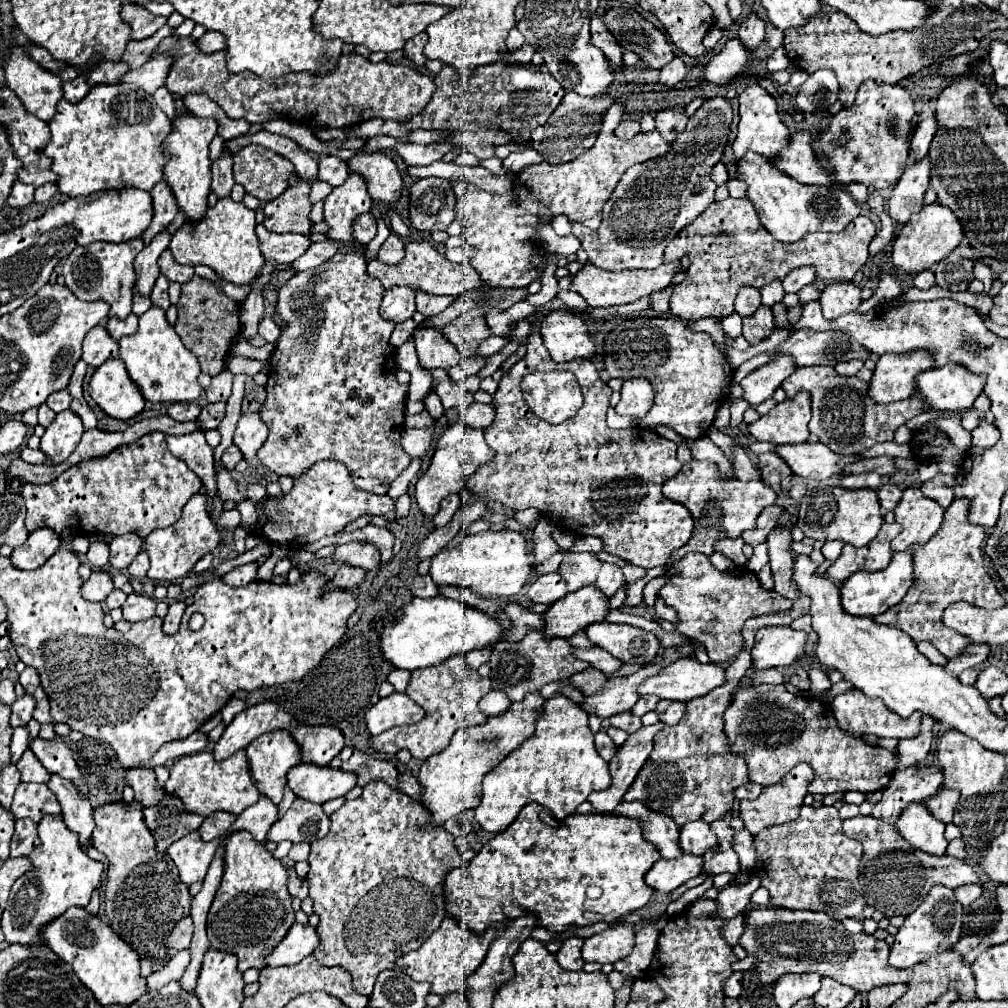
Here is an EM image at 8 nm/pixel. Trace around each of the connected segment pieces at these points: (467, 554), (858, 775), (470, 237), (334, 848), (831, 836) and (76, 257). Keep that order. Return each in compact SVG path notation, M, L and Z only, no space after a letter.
M482 531L476 535L468 535L458 547L442 549L430 563L430 577L440 585L456 585L464 589L472 589L476 595L486 597L510 597L516 595L532 567L528 565L526 555L526 539L516 531Z
M784 685L738 689L724 713L724 727L732 751L748 763L750 781L760 783L762 787L780 781L794 765L808 763L814 769L814 779L808 787L812 795L846 791L874 793L886 789L898 765L898 749L868 745L860 737L840 731L828 703L792 695Z
M614 102L604 115L600 135L590 151L578 159L564 165L550 165L542 161L540 165L526 167L512 181L510 197L492 195L480 191L474 185L468 185L464 203L456 205L458 221L462 211L462 227L466 245L474 247L476 253L470 259L470 265L480 273L482 281L490 287L528 287L534 279L542 277L532 265L532 257L540 253L538 229L542 221L552 221L556 215L566 215L570 221L582 223L590 229L598 229L602 221L602 207L612 197L620 177L628 167L660 157L666 153L668 143L660 133L642 133L630 141L622 141L614 135L614 129L620 124L623 114L621 104Z
M370 781L366 787L364 787L364 793L354 799L354 801L346 801L336 813L332 813L332 827L328 831L326 837L318 839L318 841L312 841L312 851L310 851L310 857L308 857L308 863L310 863L310 871L306 875L308 879L308 889L310 889L310 897L314 899L314 913L320 917L320 923L316 927L318 935L320 935L320 945L316 947L314 951L314 957L326 965L326 967L334 967L334 965L340 965L342 969L346 969L350 975L352 975L352 981L354 981L354 989L360 993L360 995L370 995L372 993L372 987L374 987L374 981L378 977L380 971L384 969L394 969L396 967L396 959L402 957L404 953L408 951L416 951L438 927L440 923L444 921L446 917L446 911L444 911L444 877L448 875L450 869L454 867L460 867L464 865L464 861L460 859L460 853L454 845L454 837L444 829L444 827L436 827L432 831L422 831L420 825L426 825L428 821L428 813L426 809L412 797L404 795L402 791L396 791L392 789L390 785L386 785L384 781Z
M804 805L796 821L768 827L754 837L756 863L752 873L770 891L770 905L784 909L822 911L860 917L866 903L858 883L862 845L842 833L836 807Z
M140 239L120 245L96 241L88 247L76 247L62 261L62 275L66 287L82 301L106 301L110 305L108 317L128 317L132 313L132 289L134 289L134 259L144 249Z

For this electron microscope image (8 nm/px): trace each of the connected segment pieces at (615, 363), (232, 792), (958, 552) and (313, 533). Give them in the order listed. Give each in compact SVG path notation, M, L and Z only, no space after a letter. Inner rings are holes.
M678 317L622 321L606 337L606 371L612 377L644 377L654 387L654 405L638 421L644 429L656 431L664 425L686 439L698 439L712 427L718 407L730 395L732 367L726 355L714 347L708 333L696 333Z
M200 751L194 755L180 757L170 767L170 779L166 781L164 789L170 795L182 799L184 811L198 813L202 817L208 817L216 811L240 815L246 807L254 805L260 799L260 793L250 779L250 767L244 751L234 753L226 761L216 761L210 751Z
M952 501L944 513L944 525L926 545L912 547L914 557L914 583L908 589L906 597L888 609L882 615L876 615L874 621L880 625L894 625L906 631L914 641L930 641L946 659L954 659L964 653L972 641L960 633L952 633L942 625L942 613L948 605L956 601L966 601L982 609L1000 609L1006 605L1002 595L996 589L994 579L984 569L984 527L968 523L968 501Z
M318 461L308 473L294 481L294 487L288 495L268 497L266 501L258 503L258 513L260 519L254 533L260 539L270 541L272 545L286 547L314 543L322 537L336 535L350 521L358 519L358 515L385 513L385 516L393 517L393 521L396 518L394 501L388 495L376 495L356 489L356 485L352 485L348 469L338 461Z

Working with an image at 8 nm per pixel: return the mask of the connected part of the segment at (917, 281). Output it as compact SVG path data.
M924 271L924 273L914 275L914 287L918 287L918 289L930 289L934 285L936 285L936 279L934 279L932 271Z

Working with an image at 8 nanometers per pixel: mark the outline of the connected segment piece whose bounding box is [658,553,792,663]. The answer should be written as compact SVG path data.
M688 553L678 561L666 565L668 581L658 591L680 617L678 633L694 639L706 647L712 663L722 663L726 659L736 657L742 651L742 625L746 619L766 613L788 611L792 601L778 595L776 591L764 591L756 573L746 567L732 567L728 571L718 571L708 555Z

